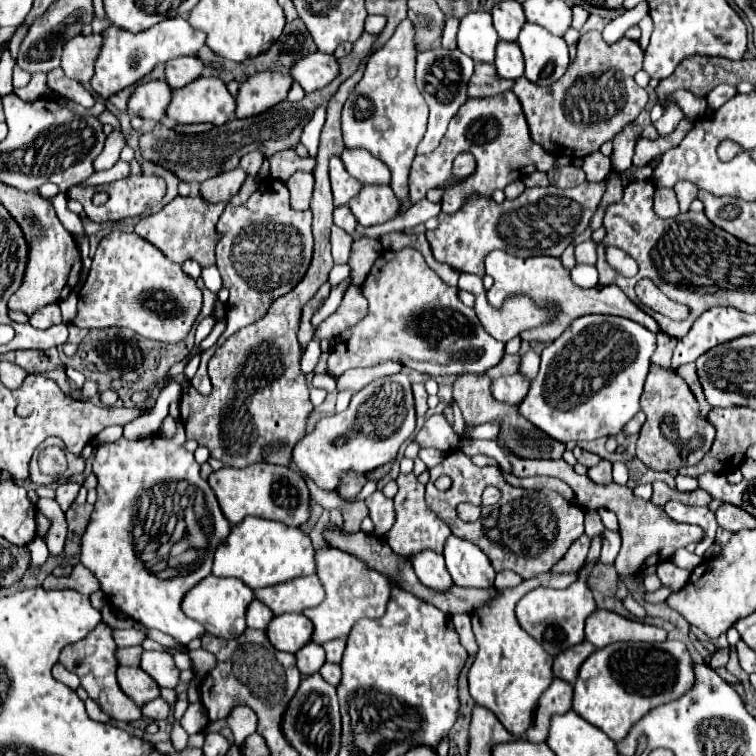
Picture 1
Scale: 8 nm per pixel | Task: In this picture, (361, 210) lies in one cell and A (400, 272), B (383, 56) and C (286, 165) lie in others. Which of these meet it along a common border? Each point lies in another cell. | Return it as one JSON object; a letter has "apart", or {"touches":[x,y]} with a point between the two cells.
{"A":"apart","B":{"touches":[395,194]},"C":"apart"}

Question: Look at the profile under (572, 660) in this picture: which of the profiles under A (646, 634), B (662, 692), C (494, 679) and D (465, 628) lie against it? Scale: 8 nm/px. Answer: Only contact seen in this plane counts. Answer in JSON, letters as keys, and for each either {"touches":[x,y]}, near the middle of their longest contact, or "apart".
{"A":{"touches":[591,643]},"B":{"touches":[582,664]},"C":{"touches":[552,668]},"D":"apart"}

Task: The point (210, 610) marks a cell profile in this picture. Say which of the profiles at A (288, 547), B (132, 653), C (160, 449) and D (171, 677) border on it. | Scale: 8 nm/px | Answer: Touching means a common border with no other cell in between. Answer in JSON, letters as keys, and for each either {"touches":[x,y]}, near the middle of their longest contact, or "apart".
{"A":{"touches":[235,578]},"B":"apart","C":{"touches":[183,599]},"D":"apart"}

